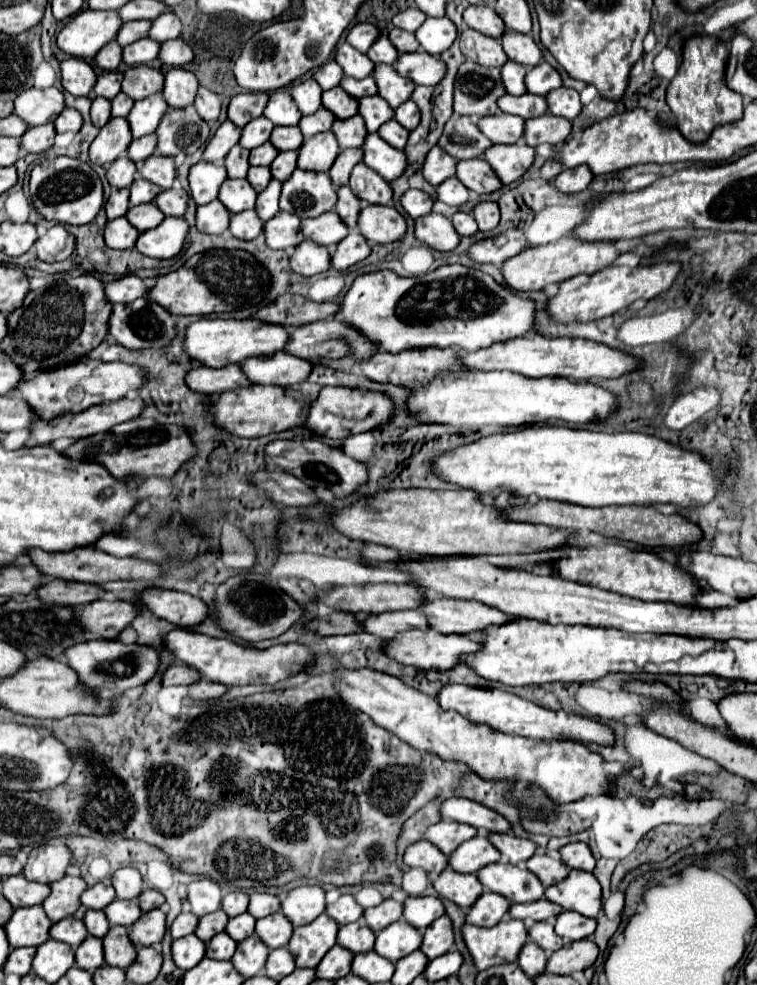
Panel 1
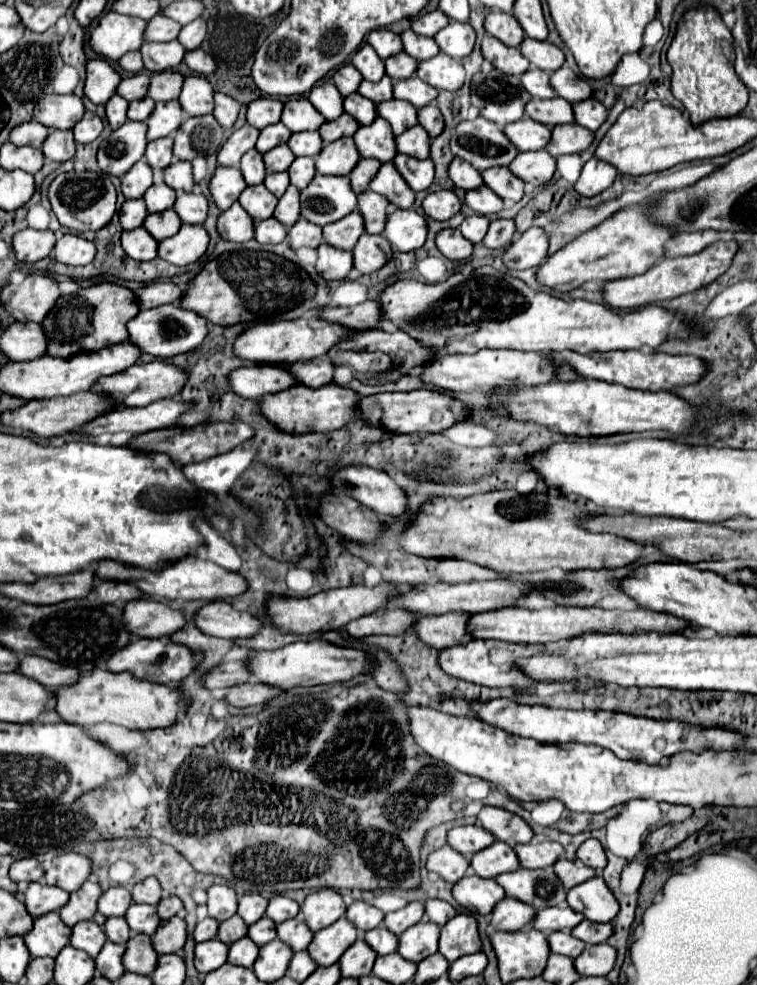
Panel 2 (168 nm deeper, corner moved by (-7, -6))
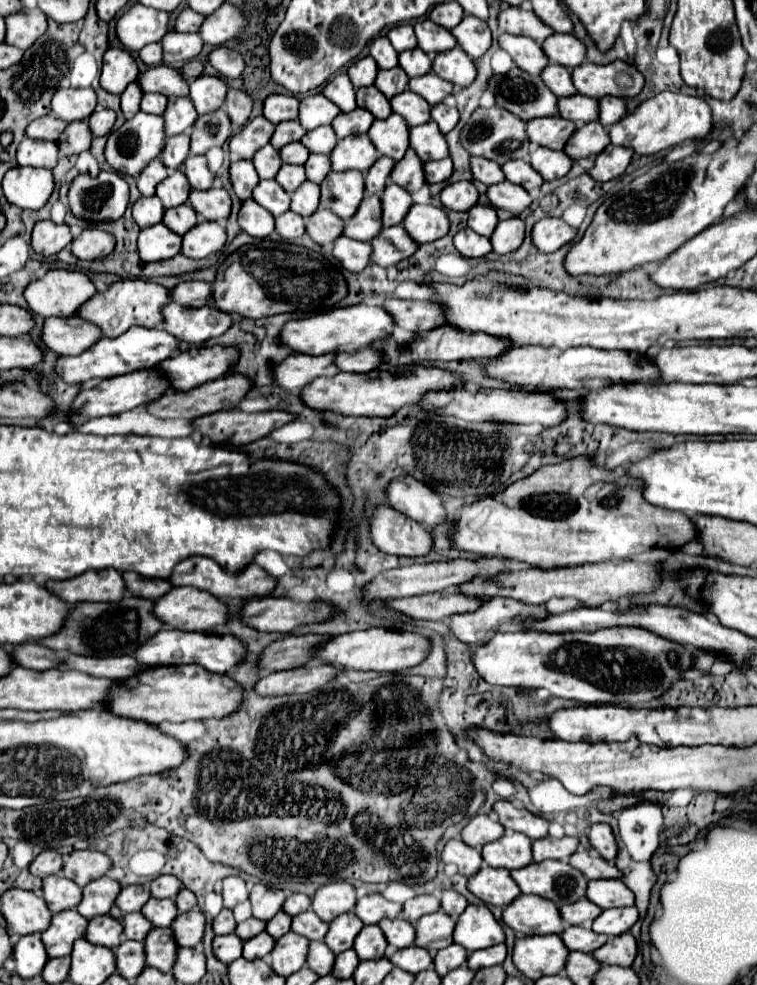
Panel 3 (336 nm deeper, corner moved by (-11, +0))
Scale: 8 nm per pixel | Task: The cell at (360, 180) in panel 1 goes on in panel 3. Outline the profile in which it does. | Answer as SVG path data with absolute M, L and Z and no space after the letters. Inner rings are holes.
M409 149L405 153L405 157L401 161L397 161L395 171L391 173L391 181L401 187L407 187L407 191L411 191L411 193L415 193L425 183L423 161L417 157L417 153L413 149Z

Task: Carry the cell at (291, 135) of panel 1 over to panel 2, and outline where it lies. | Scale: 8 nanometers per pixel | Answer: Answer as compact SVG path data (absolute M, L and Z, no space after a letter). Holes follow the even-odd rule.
M303 131L303 133L293 133L291 139L287 141L287 147L291 147L295 157L301 157L301 155L315 157L319 153L319 149L323 149L323 141L317 131L313 131L313 133Z

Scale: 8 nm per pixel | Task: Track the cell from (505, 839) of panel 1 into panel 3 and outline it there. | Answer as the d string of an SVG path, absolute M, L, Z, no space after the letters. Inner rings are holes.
M543 837L539 841L533 841L533 861L545 861L545 859L557 859L567 861L577 851L579 839L577 837Z

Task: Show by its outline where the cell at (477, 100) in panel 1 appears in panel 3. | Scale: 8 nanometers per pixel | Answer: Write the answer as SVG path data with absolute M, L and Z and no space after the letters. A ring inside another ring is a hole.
M521 69L493 77L489 81L489 91L495 93L499 107L519 115L523 121L559 113L557 95L551 93L541 77L529 75Z

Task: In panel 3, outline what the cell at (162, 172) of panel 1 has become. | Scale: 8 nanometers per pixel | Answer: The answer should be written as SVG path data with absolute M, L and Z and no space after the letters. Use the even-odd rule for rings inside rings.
M203 155L187 157L187 161L183 165L183 171L185 171L193 189L211 189L215 175L209 171L207 159Z

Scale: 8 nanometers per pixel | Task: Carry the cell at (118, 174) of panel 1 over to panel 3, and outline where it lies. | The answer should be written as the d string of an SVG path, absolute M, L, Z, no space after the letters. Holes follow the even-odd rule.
M153 159L137 177L137 187L145 197L155 195L155 187L167 177L167 169L161 159Z

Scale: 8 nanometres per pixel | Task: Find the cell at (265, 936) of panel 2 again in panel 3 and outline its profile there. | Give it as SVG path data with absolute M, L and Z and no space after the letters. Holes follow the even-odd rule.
M279 911L271 921L267 921L267 933L273 939L283 937L285 933L289 933L289 929L291 929L291 915L287 915L285 911Z

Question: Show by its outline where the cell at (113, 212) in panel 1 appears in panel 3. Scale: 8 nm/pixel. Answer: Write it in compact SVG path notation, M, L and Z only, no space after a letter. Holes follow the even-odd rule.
M141 197L133 205L133 219L141 229L161 223L163 215L165 215L165 207L159 197Z

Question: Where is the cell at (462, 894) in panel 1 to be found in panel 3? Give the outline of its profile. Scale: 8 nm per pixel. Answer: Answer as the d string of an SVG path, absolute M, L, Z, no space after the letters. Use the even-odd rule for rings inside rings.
M483 865L475 877L469 879L469 891L481 901L497 907L507 907L521 895L519 885L511 879L507 869L493 869Z

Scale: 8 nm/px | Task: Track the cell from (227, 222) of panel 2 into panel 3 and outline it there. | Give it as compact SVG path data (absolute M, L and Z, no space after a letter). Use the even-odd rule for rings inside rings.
M247 199L239 211L239 225L253 237L267 237L275 231L275 217L253 199Z

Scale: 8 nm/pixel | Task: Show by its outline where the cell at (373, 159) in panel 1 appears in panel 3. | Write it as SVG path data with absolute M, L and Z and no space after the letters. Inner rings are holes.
M451 157L441 159L441 161L431 161L425 165L425 179L427 183L439 183L439 181L447 181L453 173L453 161Z

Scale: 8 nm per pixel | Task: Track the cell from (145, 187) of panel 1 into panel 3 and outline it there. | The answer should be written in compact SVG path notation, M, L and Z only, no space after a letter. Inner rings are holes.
M175 171L171 177L167 177L163 183L159 183L157 197L163 201L163 205L169 207L179 207L189 199L189 181L183 171Z

